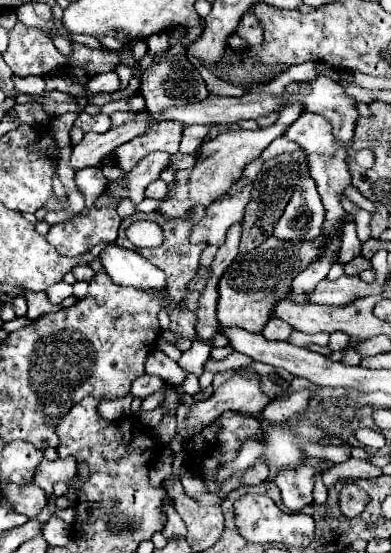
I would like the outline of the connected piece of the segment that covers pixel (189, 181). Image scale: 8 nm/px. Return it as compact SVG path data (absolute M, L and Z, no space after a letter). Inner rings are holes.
M295 102L291 108L281 110L279 118L275 124L267 126L267 128L257 128L257 130L231 130L231 132L223 132L219 134L215 140L209 140L203 144L203 156L197 160L195 168L189 170L179 170L175 180L177 180L177 188L171 194L169 200L165 200L159 210L169 216L169 218L187 218L187 214L191 212L191 208L195 204L203 204L209 206L219 194L223 194L225 190L229 190L229 186L241 176L241 172L245 170L245 166L249 162L253 162L255 158L261 156L261 152L279 136L283 136L285 128L289 128L299 116L301 116L302 109L299 102Z

